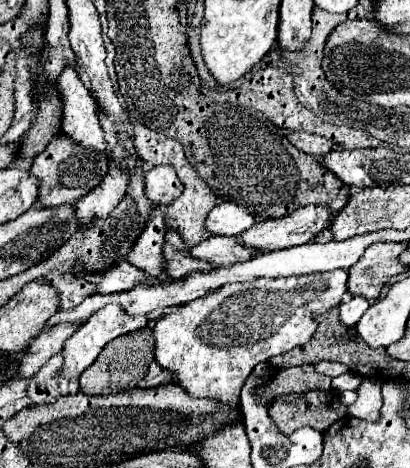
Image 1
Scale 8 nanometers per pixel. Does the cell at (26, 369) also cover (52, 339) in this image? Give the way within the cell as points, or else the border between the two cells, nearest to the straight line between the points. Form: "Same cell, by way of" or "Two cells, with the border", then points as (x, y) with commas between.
Same cell, by way of (27, 368)

